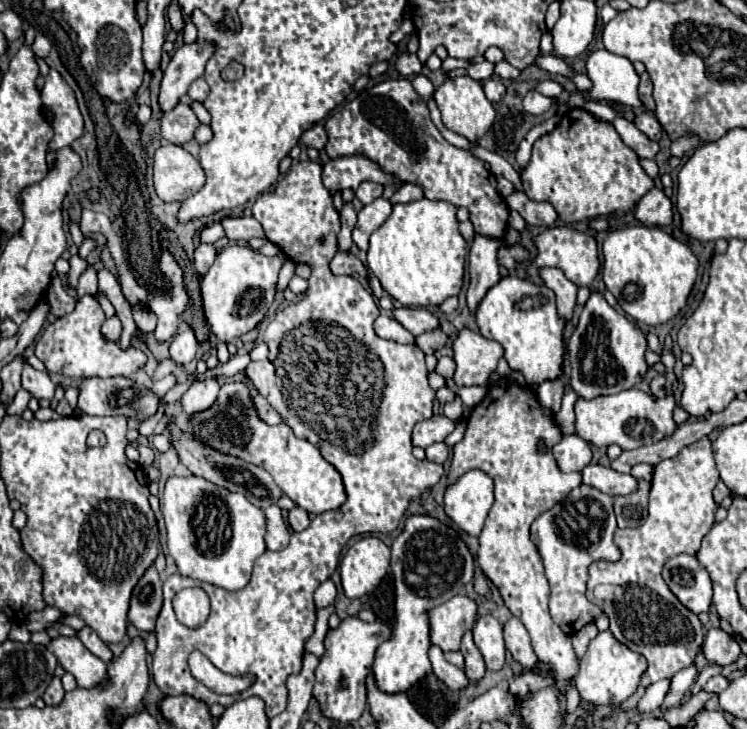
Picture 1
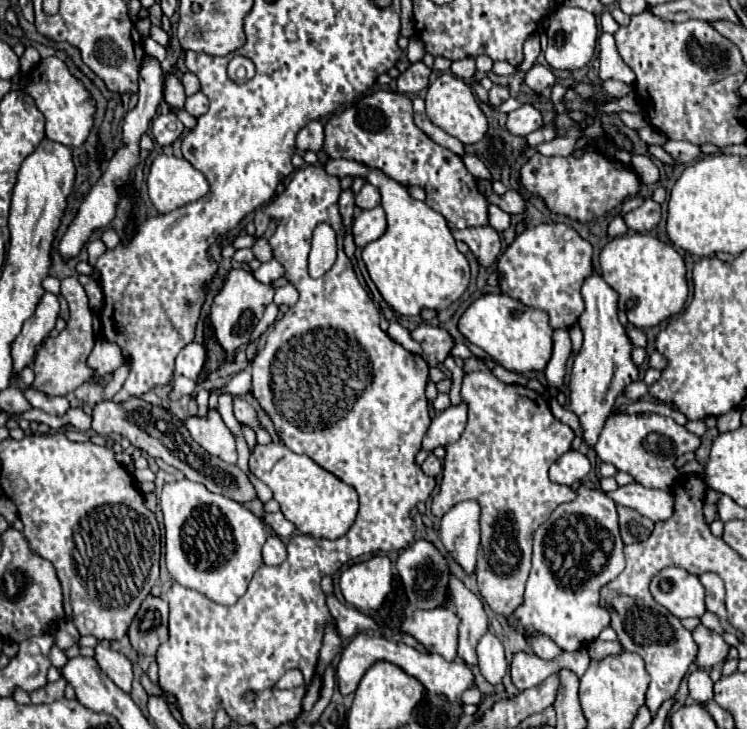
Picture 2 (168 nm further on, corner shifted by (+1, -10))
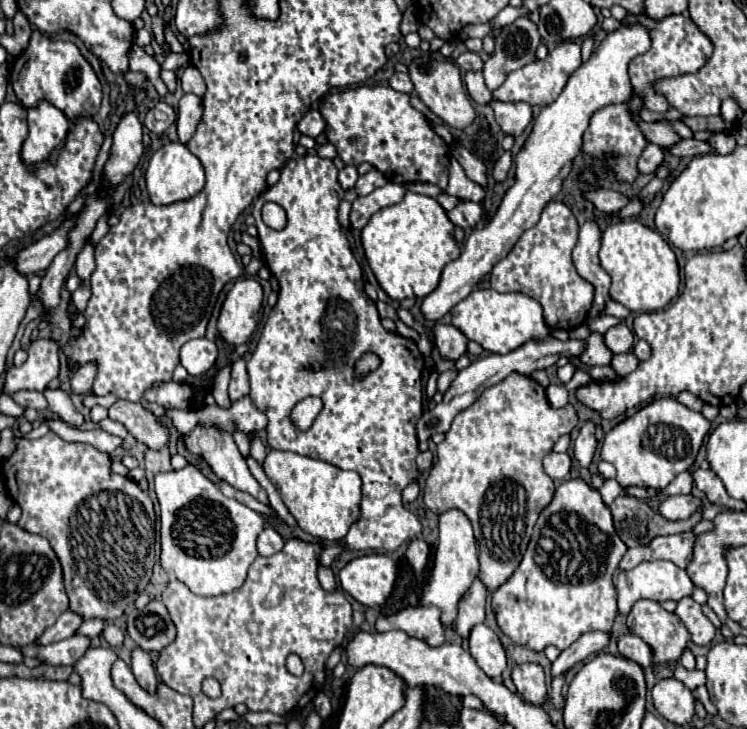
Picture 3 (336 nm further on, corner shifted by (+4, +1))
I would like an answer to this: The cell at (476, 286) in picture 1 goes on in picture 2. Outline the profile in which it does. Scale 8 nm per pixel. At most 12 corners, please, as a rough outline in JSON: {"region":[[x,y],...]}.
{"region":[[490,225],[456,229],[478,263],[490,267],[500,237]]}

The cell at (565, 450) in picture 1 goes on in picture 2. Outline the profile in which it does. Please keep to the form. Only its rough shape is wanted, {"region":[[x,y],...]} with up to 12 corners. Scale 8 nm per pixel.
{"region":[[578,451],[564,453],[552,463],[550,481],[574,485],[582,481],[582,459]]}

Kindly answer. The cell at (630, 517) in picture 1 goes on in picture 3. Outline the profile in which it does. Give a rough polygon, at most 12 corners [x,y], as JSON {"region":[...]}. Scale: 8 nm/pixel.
{"region":[[627,494],[613,500],[615,530],[627,546],[661,534],[693,530],[691,518],[669,522],[647,502]]}

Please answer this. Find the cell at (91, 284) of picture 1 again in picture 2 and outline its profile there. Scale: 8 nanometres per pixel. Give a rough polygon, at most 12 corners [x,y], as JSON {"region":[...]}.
{"region":[[100,239],[90,241],[88,263],[94,265],[96,259],[106,251]]}

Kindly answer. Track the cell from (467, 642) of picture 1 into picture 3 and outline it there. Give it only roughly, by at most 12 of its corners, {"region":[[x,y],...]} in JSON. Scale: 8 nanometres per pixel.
{"region":[[475,580],[459,600],[453,630],[463,642],[485,622],[485,592]]}

